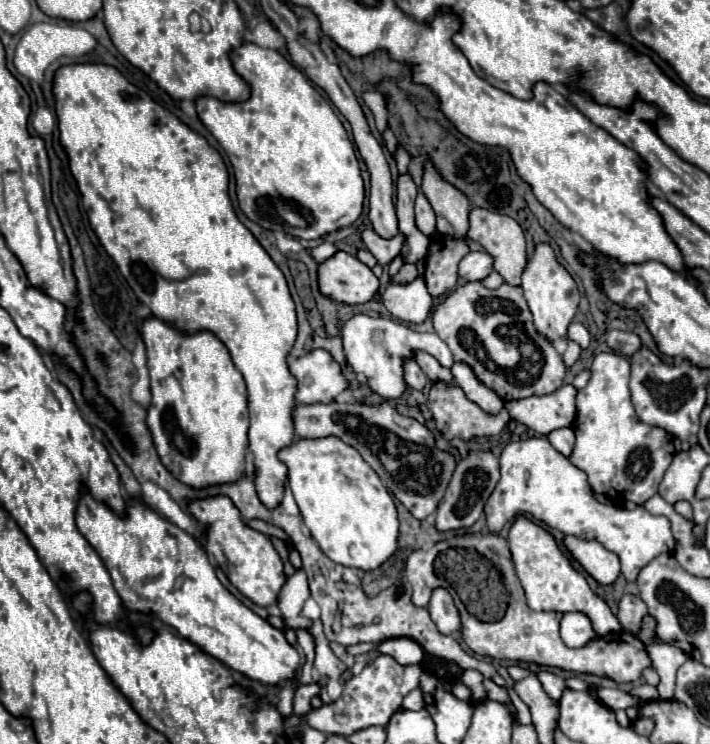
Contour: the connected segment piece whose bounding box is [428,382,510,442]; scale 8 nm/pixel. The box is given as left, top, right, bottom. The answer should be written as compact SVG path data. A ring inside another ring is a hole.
M434 382L432 390L430 390L430 400L428 400L432 418L436 422L438 432L450 442L454 438L460 438L464 442L472 440L472 438L480 438L480 436L498 436L503 431L510 416L506 414L506 410L502 410L498 416L490 416L486 414L478 404L470 402L462 388L456 384L446 384L446 382Z

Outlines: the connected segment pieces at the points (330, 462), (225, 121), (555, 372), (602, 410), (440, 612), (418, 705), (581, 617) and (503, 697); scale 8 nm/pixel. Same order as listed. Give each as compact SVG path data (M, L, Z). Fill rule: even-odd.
M338 436L296 438L290 446L284 446L278 452L278 458L288 466L288 482L302 512L304 524L310 528L312 538L330 560L348 568L374 570L396 552L398 516L394 500L390 492L382 486L378 474L364 462L356 448L344 444Z
M242 42L230 52L230 60L236 74L250 86L250 98L246 102L226 104L212 96L200 96L196 98L196 110L202 124L212 132L230 158L240 210L266 230L284 230L302 240L322 238L350 226L362 212L364 182L348 134L326 96L320 96L308 78L304 78L304 74L276 50Z
M466 282L458 288L454 288L434 308L432 324L434 324L436 334L448 344L450 352L454 354L454 360L468 364L474 370L476 378L484 386L494 390L504 402L552 394L564 384L566 366L564 366L560 354L554 350L554 346L550 342L546 342L546 338L542 338L534 330L530 310L528 310L526 300L522 296L522 288L502 284L498 290L488 290L482 286L482 282Z
M608 352L598 354L592 362L592 376L588 386L576 396L576 446L570 462L588 474L594 492L608 496L608 486L624 500L642 506L658 492L658 484L674 456L672 436L660 428L638 420L630 400L626 358Z
M436 588L432 592L428 612L442 634L452 634L460 630L460 616L454 606L454 600L446 588Z
M412 690L412 692L410 692L406 698L404 698L402 706L404 706L406 710L422 710L422 708L424 708L422 692L420 692L420 690Z
M568 612L560 622L560 636L568 648L582 648L598 638L590 618L584 612Z
M484 679L483 684L486 692L488 692L488 696L486 696L486 698L490 698L490 700L496 700L496 702L508 702L508 708L510 708L510 712L516 712L516 710L514 710L514 706L510 704L510 698L508 698L508 694L506 694L506 690L504 690L504 688L496 686L491 679Z

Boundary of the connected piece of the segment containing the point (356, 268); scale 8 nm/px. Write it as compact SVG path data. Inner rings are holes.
M338 252L318 268L320 292L344 304L370 302L380 282L374 272L356 256Z

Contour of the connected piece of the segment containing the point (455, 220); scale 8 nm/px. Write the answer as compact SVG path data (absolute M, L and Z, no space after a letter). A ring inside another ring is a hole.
M430 162L424 164L422 192L436 212L438 232L452 238L466 238L470 228L470 204L460 190L438 178L438 172L430 166Z

